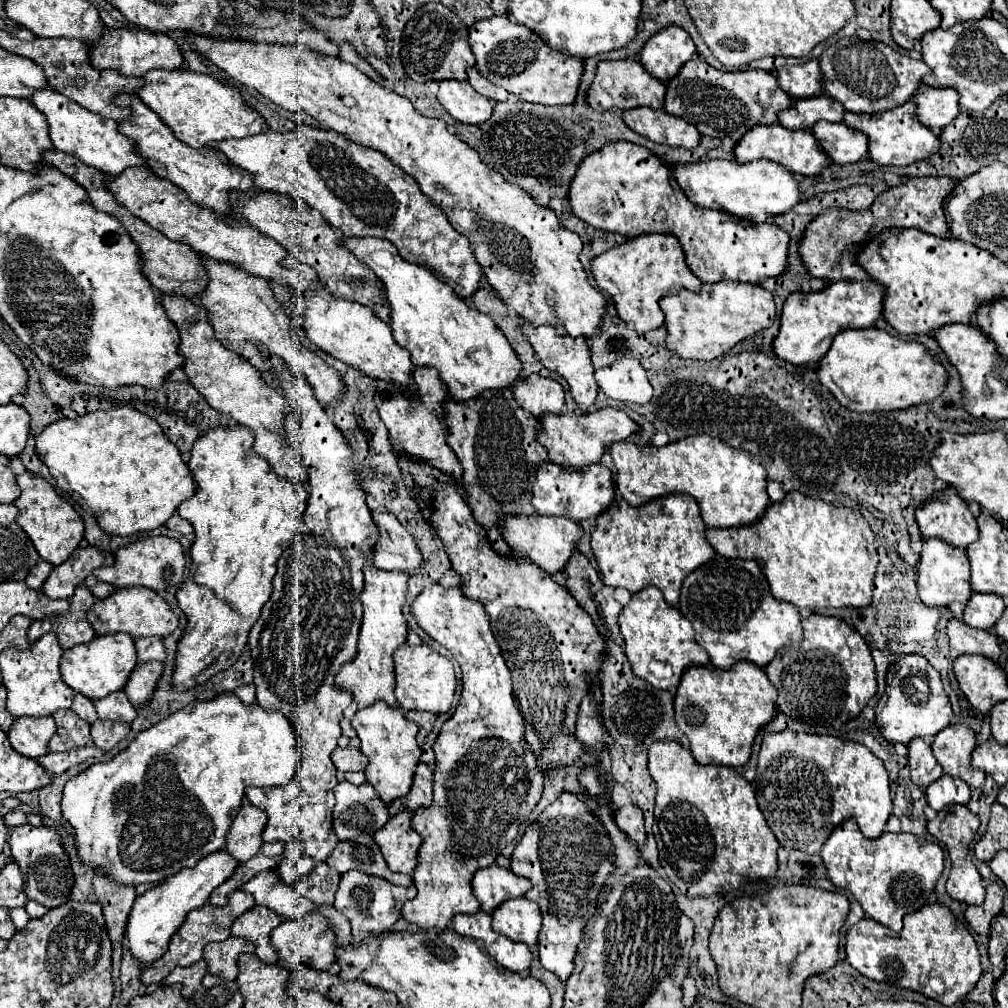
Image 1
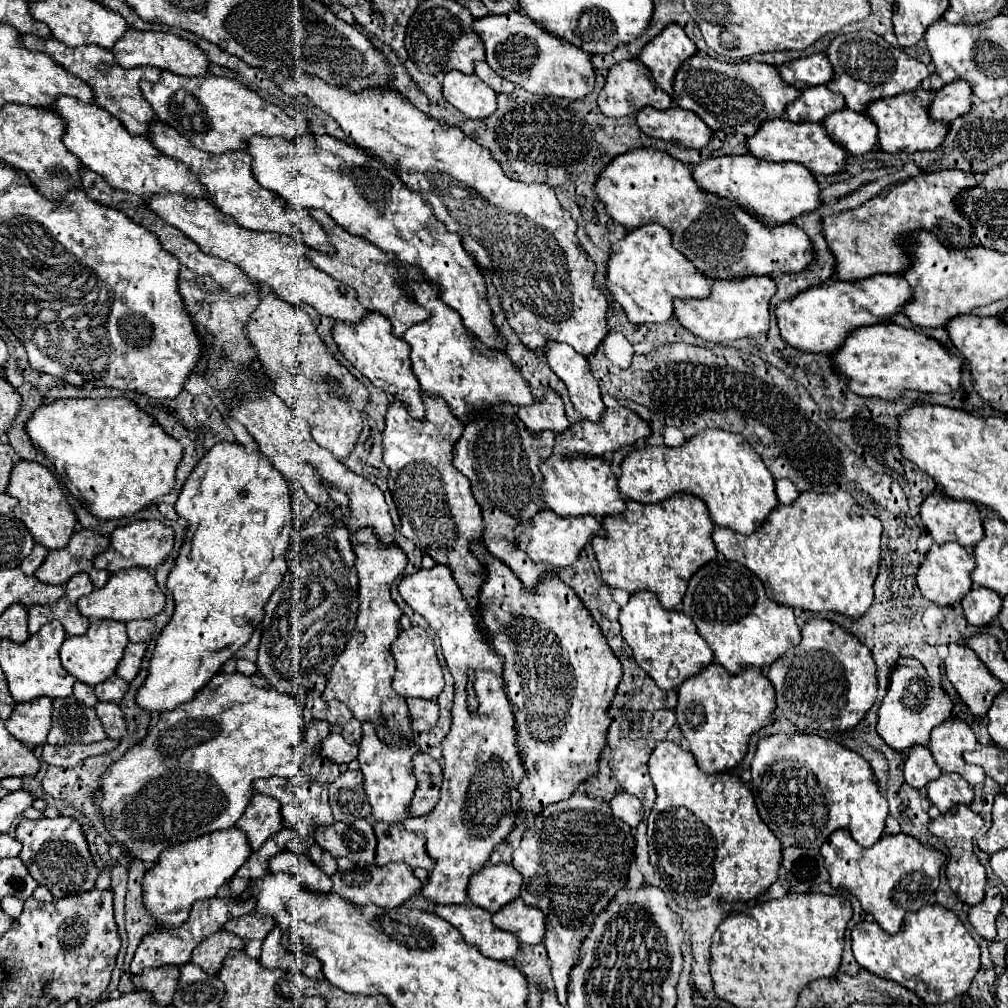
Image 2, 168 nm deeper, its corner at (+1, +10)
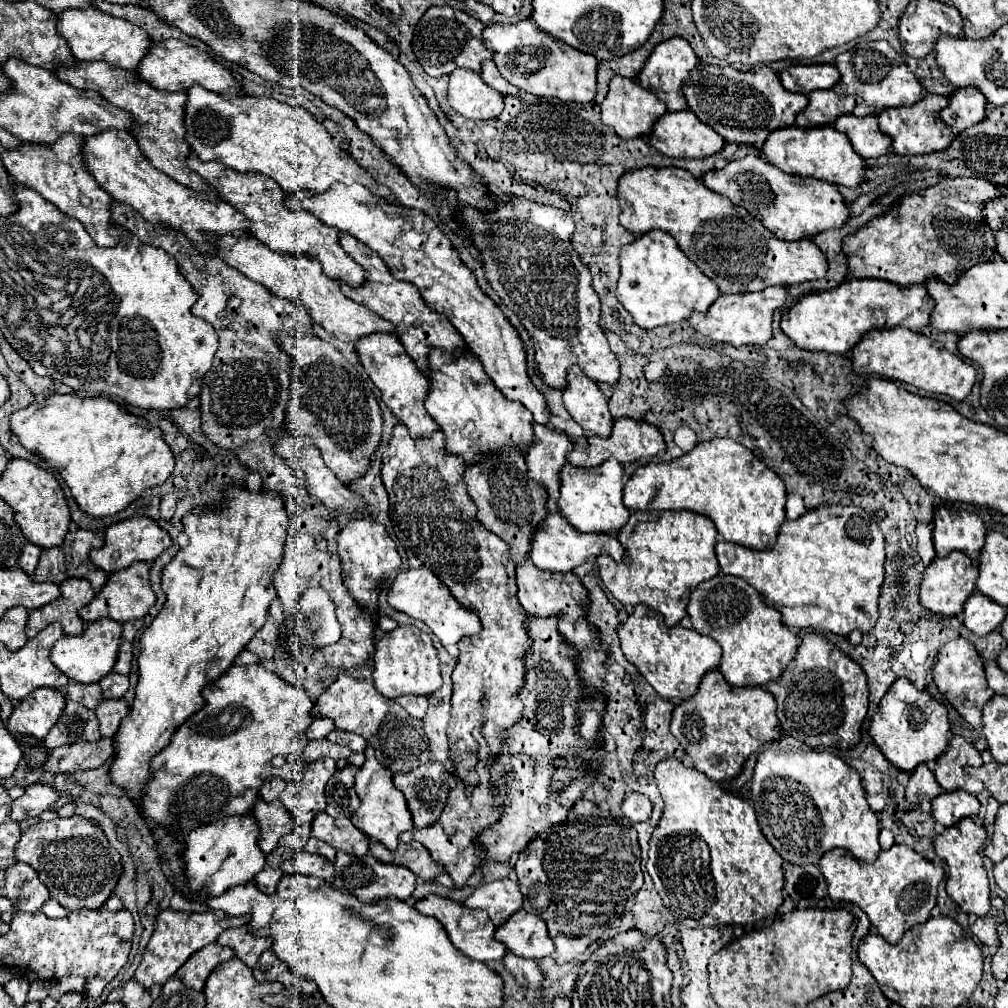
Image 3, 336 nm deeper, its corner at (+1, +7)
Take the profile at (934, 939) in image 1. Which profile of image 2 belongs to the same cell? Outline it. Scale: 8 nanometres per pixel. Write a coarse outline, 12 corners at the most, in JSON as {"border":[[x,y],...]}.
{"border":[[938,903],[896,935],[870,919],[852,953],[924,1003],[966,993],[980,947]]}

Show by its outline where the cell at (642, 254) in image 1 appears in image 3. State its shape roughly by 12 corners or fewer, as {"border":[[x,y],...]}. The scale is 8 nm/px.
{"border":[[652,230],[620,250],[640,328],[706,312],[718,286]]}

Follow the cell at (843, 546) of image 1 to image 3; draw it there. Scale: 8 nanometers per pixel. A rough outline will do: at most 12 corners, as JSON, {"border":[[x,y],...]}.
{"border":[[858,506],[786,520],[754,552],[718,540],[788,628],[870,632],[884,536]]}

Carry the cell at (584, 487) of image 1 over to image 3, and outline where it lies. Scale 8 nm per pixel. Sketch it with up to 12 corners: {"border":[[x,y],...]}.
{"border":[[566,464],[560,514],[580,532],[618,534],[622,464]]}

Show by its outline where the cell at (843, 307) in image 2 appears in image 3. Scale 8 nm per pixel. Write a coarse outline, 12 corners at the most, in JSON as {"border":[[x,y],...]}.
{"border":[[850,278],[782,312],[804,350],[850,352],[870,330],[922,332],[926,286]]}

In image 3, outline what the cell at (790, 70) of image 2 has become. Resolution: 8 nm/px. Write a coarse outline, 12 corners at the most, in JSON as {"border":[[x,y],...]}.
{"border":[[832,64],[790,66],[780,74],[790,92],[832,90]]}

